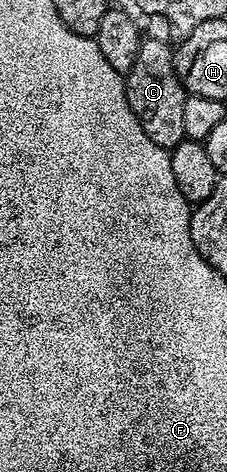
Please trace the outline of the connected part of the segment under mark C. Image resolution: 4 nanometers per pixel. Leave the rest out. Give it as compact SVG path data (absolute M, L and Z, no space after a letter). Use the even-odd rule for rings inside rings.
M143 39L136 62L132 62L132 70L124 76L126 97L128 106L132 106L132 114L136 114L140 126L144 126L144 134L148 134L156 146L167 150L186 139L184 102L188 93L174 69L174 53L175 49L167 41Z

